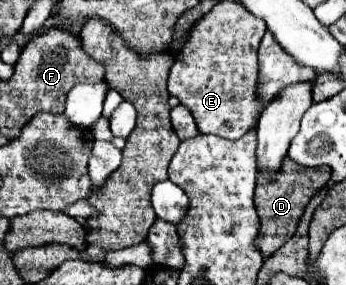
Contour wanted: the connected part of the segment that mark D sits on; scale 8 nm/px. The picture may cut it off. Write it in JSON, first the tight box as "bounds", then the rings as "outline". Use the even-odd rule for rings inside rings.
{"bounds":[254,156,330,258],"outline":[[[288,156],[284,158],[284,164],[280,166],[280,172],[272,176],[272,180],[256,180],[256,194],[254,194],[254,206],[260,216],[260,234],[256,238],[256,248],[262,252],[264,258],[272,256],[280,246],[284,246],[296,232],[298,220],[304,214],[304,208],[308,200],[320,192],[330,180],[330,168],[306,168],[300,164],[294,164]]]}

